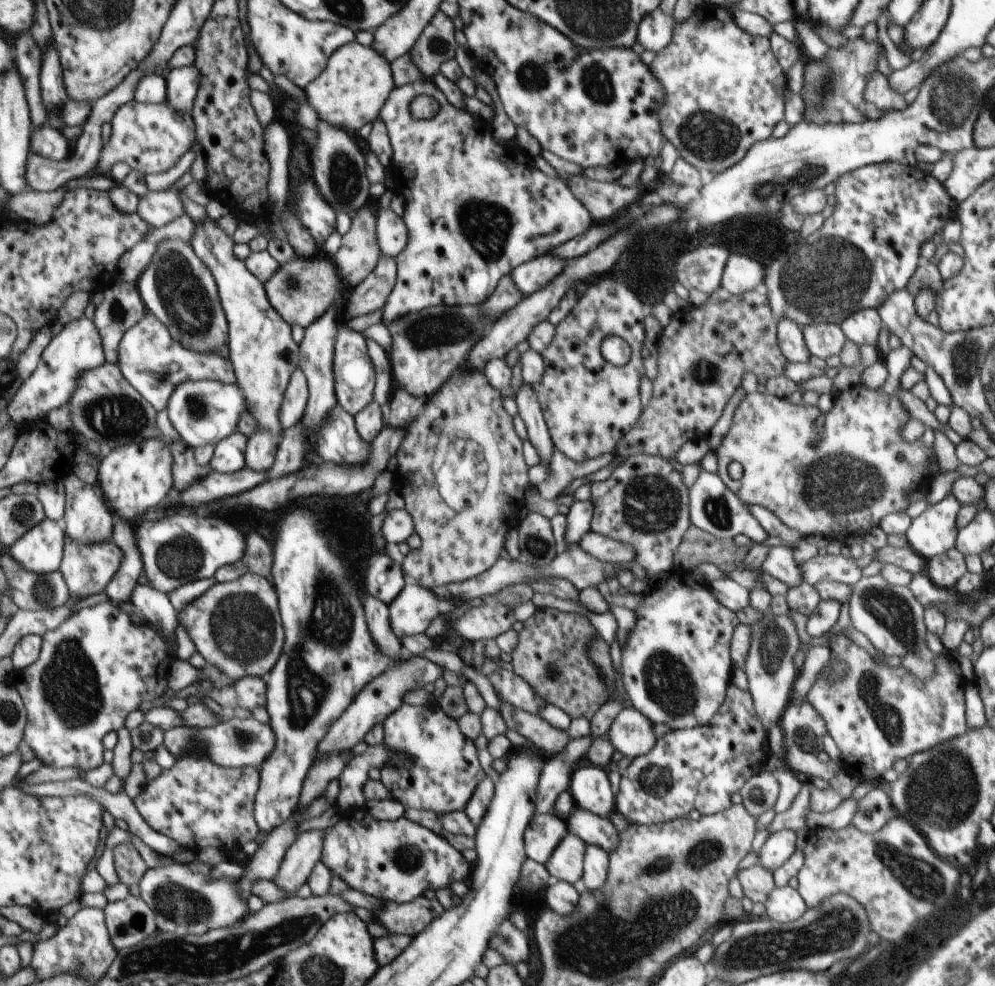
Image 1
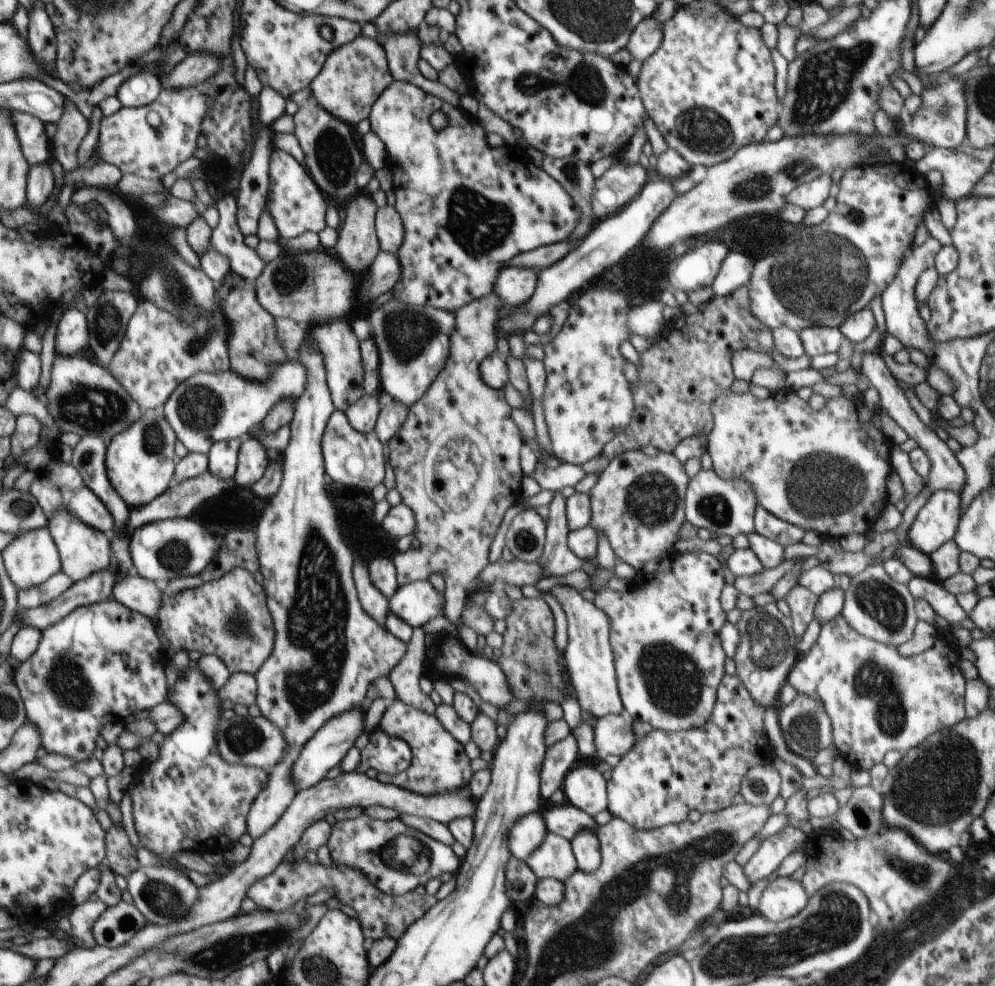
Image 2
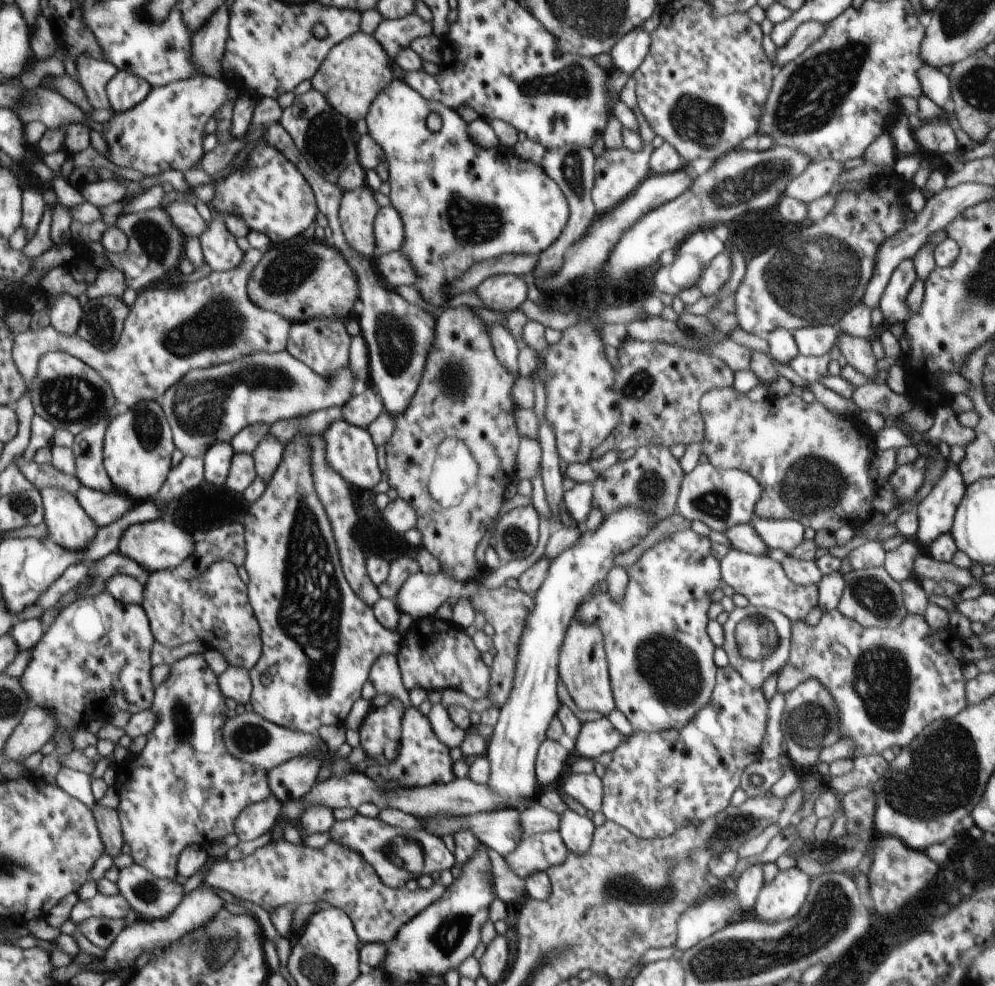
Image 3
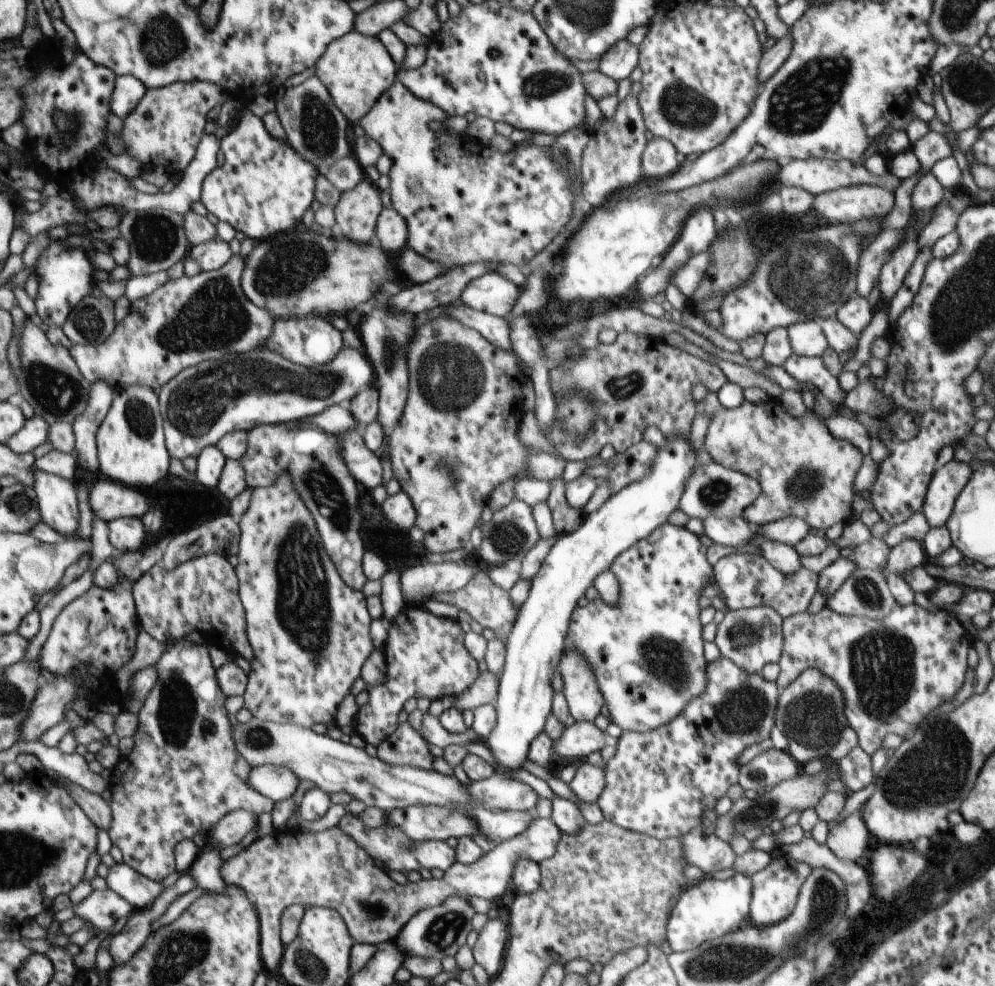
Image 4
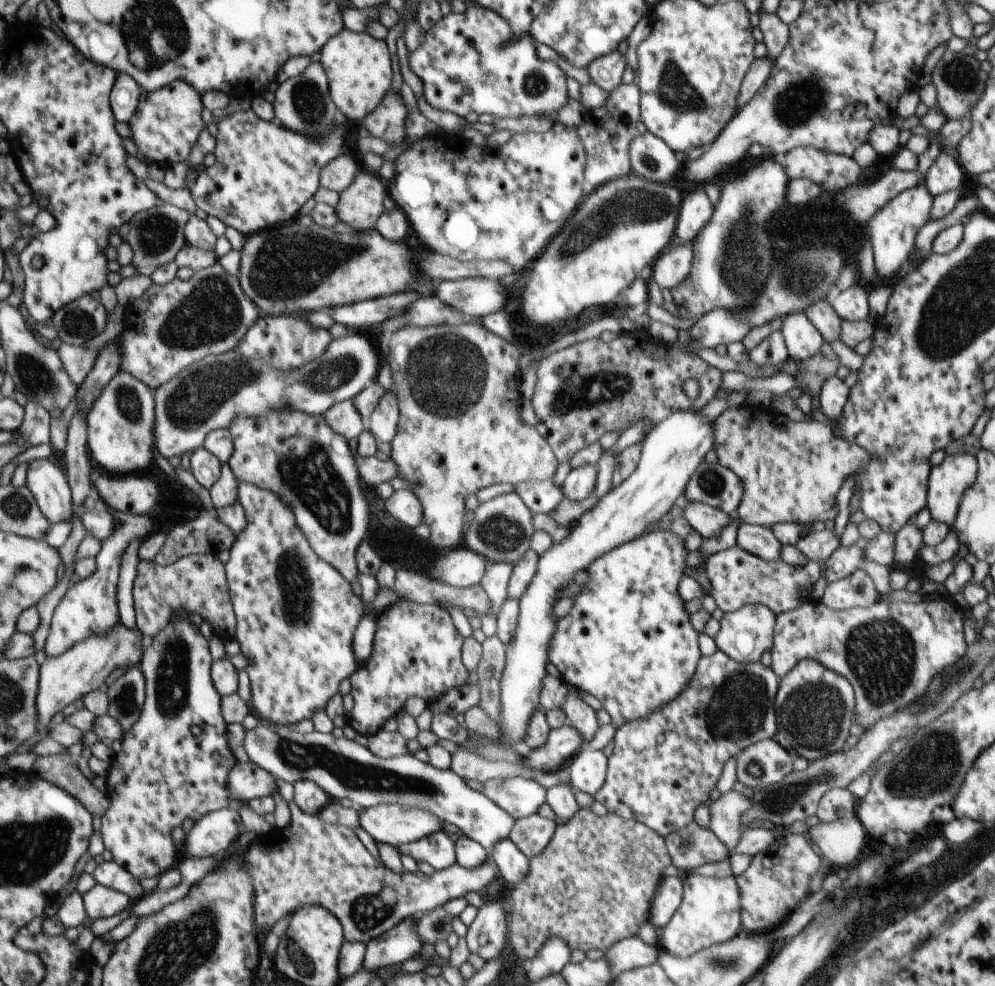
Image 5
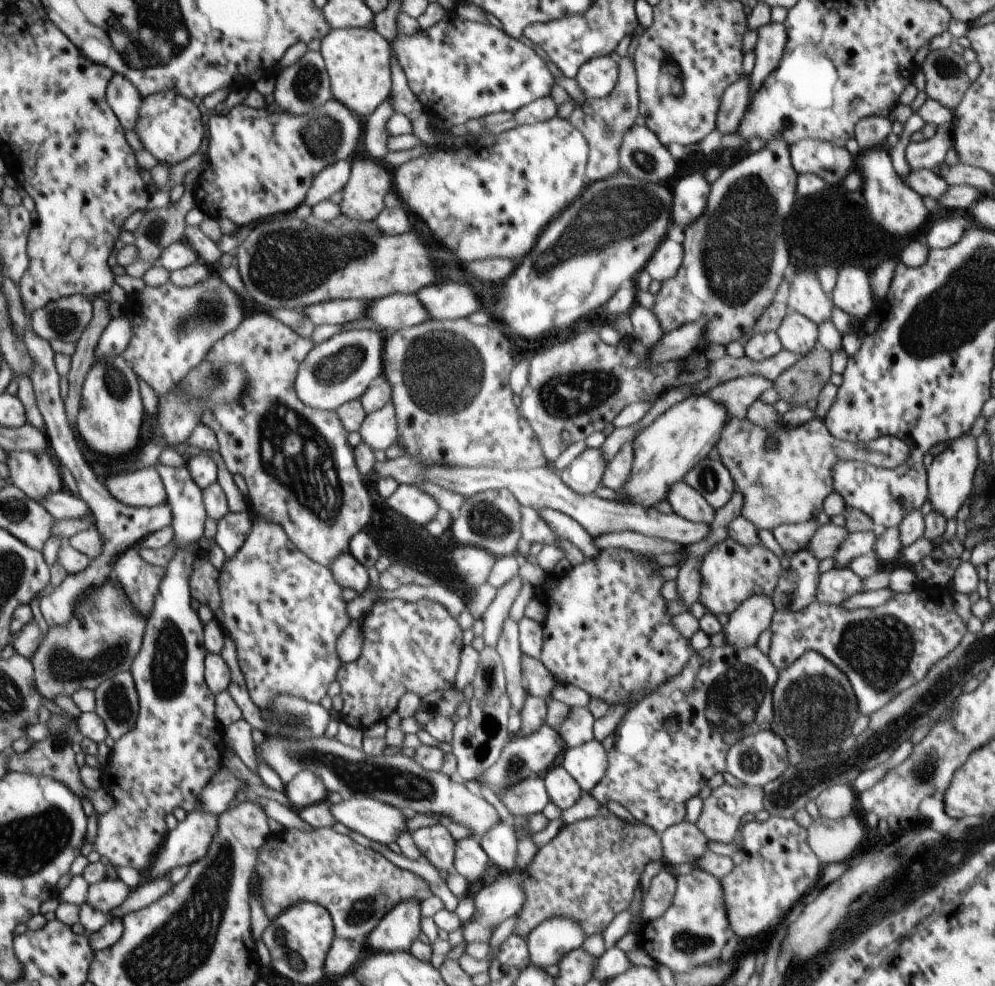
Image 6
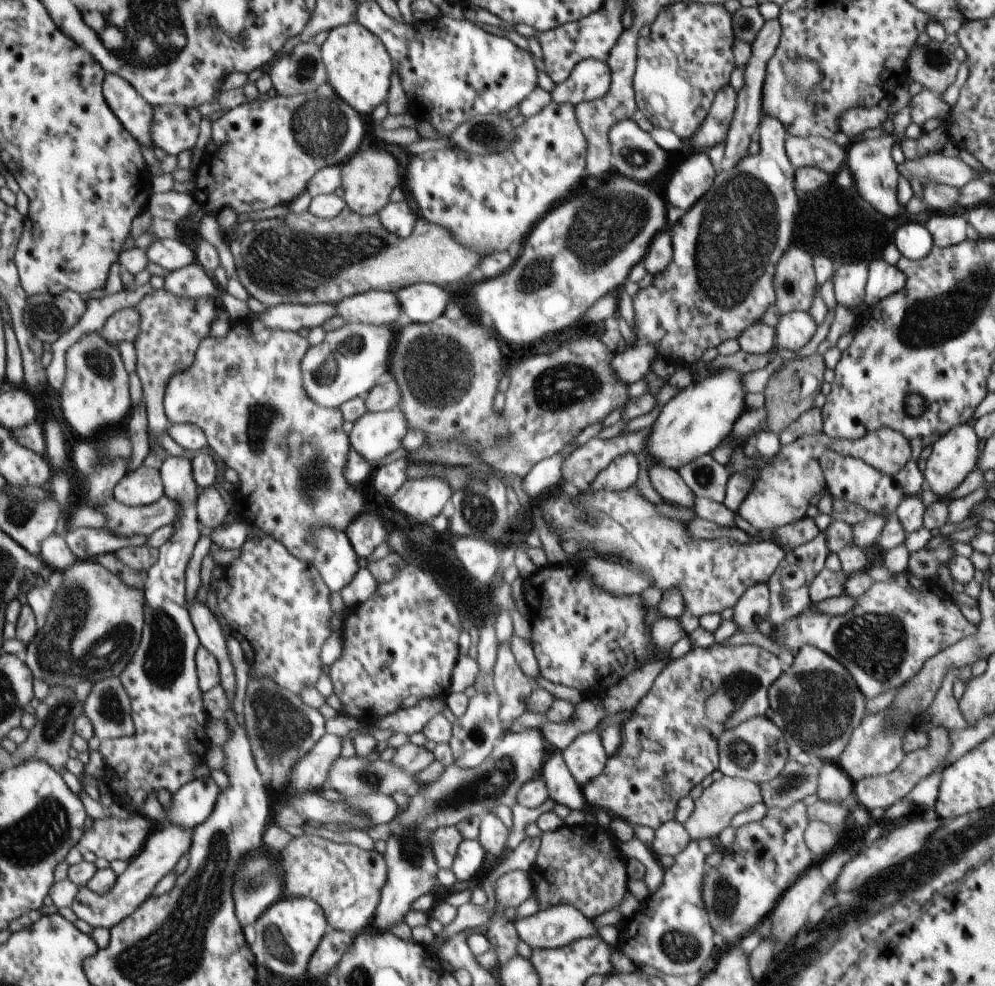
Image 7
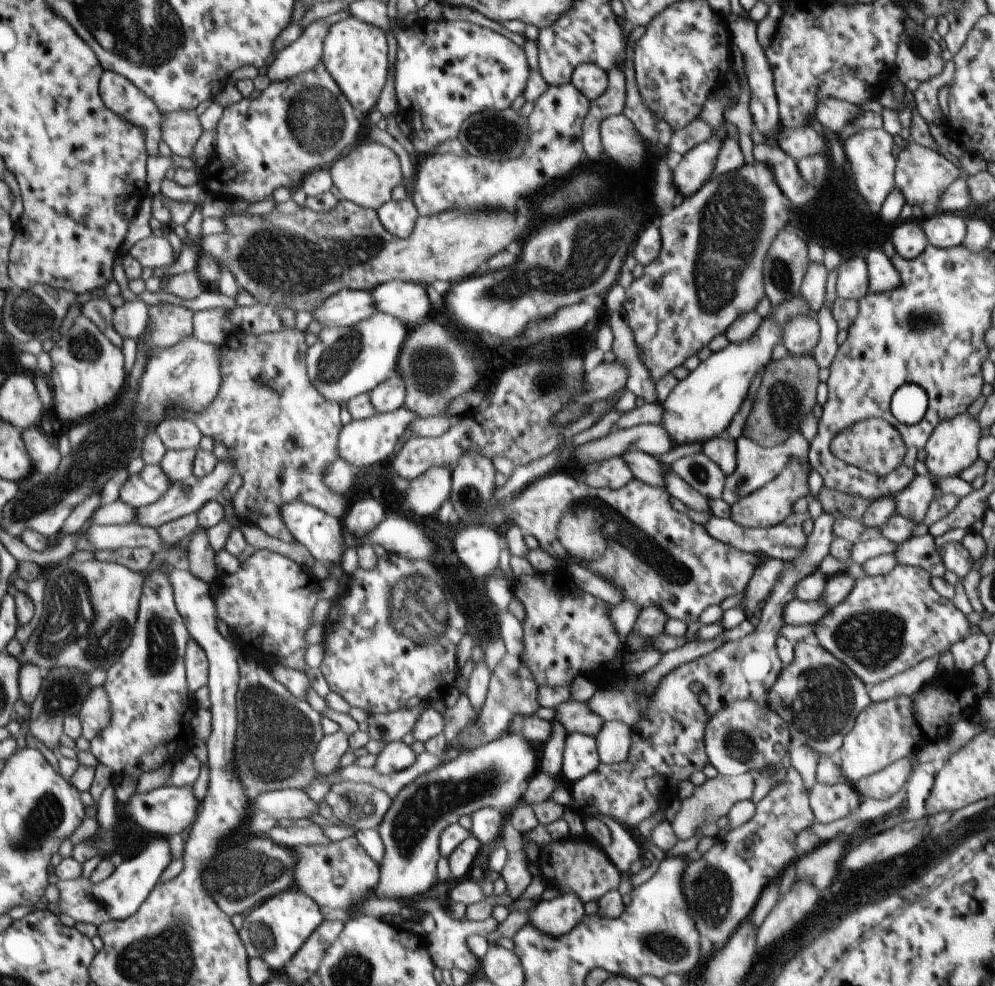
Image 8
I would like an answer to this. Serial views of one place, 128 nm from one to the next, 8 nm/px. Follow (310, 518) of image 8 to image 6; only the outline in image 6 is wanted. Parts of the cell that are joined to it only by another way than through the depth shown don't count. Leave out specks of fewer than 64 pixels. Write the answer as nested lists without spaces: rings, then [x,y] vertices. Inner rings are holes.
[[[350,552],[341,555],[328,566],[335,580],[344,588],[350,588],[357,593],[364,593],[370,585],[367,569],[357,562]]]

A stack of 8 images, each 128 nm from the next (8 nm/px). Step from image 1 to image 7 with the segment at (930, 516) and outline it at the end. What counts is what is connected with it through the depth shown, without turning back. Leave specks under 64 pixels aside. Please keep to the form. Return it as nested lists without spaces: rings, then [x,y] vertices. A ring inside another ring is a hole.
[[[960,425],[949,430],[932,444],[932,454],[927,459],[923,476],[930,490],[942,500],[948,500],[949,494],[964,482],[964,479],[974,470],[978,462],[978,438],[976,431],[969,425]]]

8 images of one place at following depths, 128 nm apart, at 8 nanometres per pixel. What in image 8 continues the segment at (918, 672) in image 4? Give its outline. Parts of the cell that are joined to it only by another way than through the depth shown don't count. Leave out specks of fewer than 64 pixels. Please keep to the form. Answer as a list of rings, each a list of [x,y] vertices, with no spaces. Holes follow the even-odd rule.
[[[896,565],[888,574],[858,579],[852,592],[814,625],[820,646],[843,662],[867,687],[884,682],[918,662],[942,654],[964,640],[976,628],[952,600],[946,599],[930,585],[931,574],[912,565]]]

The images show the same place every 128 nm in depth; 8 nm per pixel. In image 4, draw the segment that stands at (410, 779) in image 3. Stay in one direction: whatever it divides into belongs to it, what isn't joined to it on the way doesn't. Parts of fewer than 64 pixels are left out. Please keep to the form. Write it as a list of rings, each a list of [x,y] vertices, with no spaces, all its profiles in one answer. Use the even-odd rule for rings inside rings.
[[[408,721],[400,724],[384,742],[380,742],[376,750],[377,758],[388,765],[416,766],[422,770],[433,770],[434,756],[430,754],[428,742]]]

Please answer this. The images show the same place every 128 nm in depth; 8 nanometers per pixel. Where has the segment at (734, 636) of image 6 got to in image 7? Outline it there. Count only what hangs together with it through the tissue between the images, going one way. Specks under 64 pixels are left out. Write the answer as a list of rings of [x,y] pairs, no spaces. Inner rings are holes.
[[[755,584],[746,589],[733,608],[733,621],[738,630],[755,631],[759,622],[768,620],[770,612],[769,586]]]

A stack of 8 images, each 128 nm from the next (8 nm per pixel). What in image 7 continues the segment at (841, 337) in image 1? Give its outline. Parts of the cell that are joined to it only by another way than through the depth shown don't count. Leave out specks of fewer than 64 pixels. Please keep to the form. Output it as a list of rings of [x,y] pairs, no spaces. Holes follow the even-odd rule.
[[[792,311],[782,315],[775,326],[779,351],[794,356],[812,340],[817,328],[818,324],[809,312]]]

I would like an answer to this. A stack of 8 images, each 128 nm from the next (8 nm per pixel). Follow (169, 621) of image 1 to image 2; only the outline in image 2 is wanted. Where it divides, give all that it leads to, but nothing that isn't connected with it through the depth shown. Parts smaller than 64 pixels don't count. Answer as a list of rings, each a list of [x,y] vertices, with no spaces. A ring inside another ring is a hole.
[[[136,572],[117,579],[112,590],[115,601],[129,610],[147,615],[148,618],[156,618],[162,606],[162,594],[154,582],[139,576]]]

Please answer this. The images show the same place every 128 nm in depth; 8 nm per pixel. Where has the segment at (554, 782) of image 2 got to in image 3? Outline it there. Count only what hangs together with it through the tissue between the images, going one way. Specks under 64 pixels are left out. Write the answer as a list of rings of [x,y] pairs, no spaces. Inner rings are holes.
[[[545,739],[538,748],[534,764],[538,784],[552,786],[554,782],[560,781],[569,755],[568,750],[565,750],[558,741]]]

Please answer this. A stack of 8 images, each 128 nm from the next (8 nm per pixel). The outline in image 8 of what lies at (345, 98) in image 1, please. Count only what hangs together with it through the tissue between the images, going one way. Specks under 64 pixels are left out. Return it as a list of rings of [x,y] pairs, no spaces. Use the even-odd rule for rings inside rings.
[[[351,14],[329,28],[323,42],[321,60],[353,109],[362,114],[371,112],[379,101],[389,75],[385,33]]]

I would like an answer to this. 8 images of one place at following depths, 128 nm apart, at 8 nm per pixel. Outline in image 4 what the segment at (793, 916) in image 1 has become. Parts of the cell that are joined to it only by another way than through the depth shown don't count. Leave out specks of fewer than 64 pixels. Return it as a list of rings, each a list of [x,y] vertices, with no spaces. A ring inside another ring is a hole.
[[[783,855],[772,858],[766,868],[750,876],[750,880],[752,880],[752,900],[750,900],[747,923],[760,928],[776,925],[788,918],[796,907],[802,884],[810,876],[812,870],[806,862],[800,863],[798,860]]]

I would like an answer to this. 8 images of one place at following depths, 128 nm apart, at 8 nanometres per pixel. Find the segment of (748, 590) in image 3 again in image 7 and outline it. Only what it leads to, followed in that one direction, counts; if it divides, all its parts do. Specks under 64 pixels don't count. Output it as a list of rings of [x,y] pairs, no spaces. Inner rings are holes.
[[[564,484],[556,491],[550,492],[537,502],[544,518],[559,532],[561,543],[566,540],[582,542],[600,542],[605,547],[605,554],[618,555],[628,569],[642,571],[654,578],[654,585],[662,590],[678,589],[685,602],[685,610],[697,617],[720,613],[726,608],[734,608],[747,588],[755,584],[767,584],[780,561],[787,555],[786,550],[774,541],[738,542],[728,537],[716,537],[712,540],[696,539],[689,535],[684,522],[660,516],[656,505],[644,499],[633,486],[625,491],[588,491],[572,494]]]

